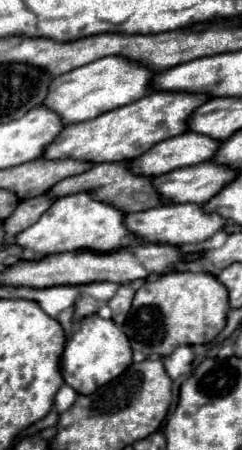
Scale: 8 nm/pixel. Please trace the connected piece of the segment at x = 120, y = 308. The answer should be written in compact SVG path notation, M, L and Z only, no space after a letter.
M120 285L120 289L116 291L116 295L108 301L108 307L112 309L112 321L116 325L122 325L128 311L130 311L130 303L134 299L134 289L130 285Z

